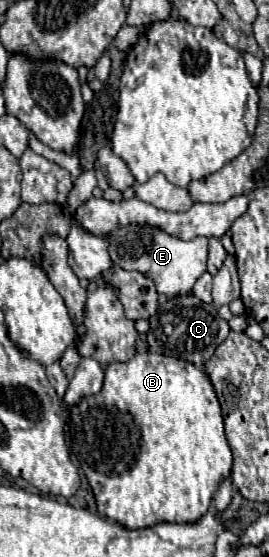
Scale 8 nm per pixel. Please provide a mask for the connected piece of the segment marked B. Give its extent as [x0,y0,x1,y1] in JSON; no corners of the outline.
[77,353,233,529]

